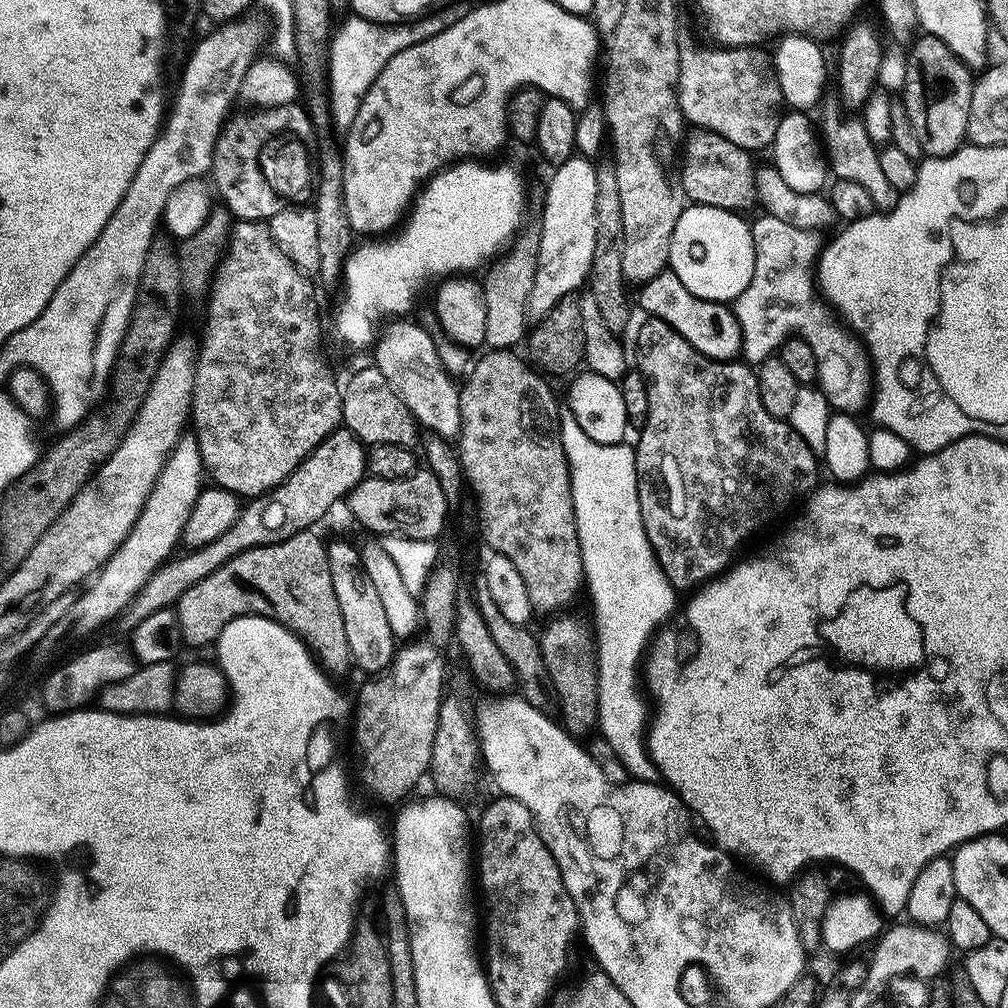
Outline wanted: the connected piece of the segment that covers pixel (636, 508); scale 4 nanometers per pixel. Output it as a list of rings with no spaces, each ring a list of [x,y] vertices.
[[[571,414],[560,417],[560,437],[572,475],[586,592],[592,595],[592,604],[596,607],[594,639],[600,677],[598,732],[614,746],[614,754],[622,758],[629,777],[652,782],[658,773],[648,752],[646,733],[650,727],[650,708],[640,697],[642,665],[654,637],[673,619],[678,592],[666,578],[642,522],[635,447],[627,443],[602,446],[594,442]]]

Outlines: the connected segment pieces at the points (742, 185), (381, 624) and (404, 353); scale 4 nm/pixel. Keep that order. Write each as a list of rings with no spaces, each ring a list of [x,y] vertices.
[[[692,130],[682,145],[682,179],[684,195],[693,205],[710,206],[737,214],[747,213],[747,208],[757,207],[756,175],[753,153],[734,146],[726,138],[713,132]]]
[[[344,540],[331,541],[328,544],[328,557],[330,574],[334,577],[334,591],[338,593],[338,602],[342,605],[342,619],[346,622],[346,642],[350,642],[355,667],[360,667],[364,672],[384,674],[396,661],[398,637],[394,630],[390,630],[386,606],[382,606],[378,586],[374,586],[366,570],[361,549],[356,549]]]
[[[400,318],[389,323],[392,325],[385,332],[383,329],[374,345],[374,367],[382,370],[386,382],[394,386],[398,398],[402,398],[402,402],[406,402],[408,409],[416,415],[417,424],[431,435],[440,436],[449,442],[455,441],[462,426],[460,388],[440,361],[438,340],[426,329],[419,328],[410,321],[408,318]]]

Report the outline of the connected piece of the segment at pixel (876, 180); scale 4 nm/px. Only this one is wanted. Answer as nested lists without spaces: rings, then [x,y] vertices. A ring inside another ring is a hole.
[[[834,104],[828,107],[822,116],[822,144],[826,149],[826,160],[830,165],[831,175],[858,182],[858,186],[865,188],[870,193],[870,198],[874,198],[877,213],[893,212],[900,202],[902,193],[890,184],[885,171],[882,170],[879,162],[881,149],[870,140],[863,119],[846,118],[844,115],[845,111]]]

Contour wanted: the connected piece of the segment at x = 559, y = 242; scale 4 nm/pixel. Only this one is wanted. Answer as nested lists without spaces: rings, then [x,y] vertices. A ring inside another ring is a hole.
[[[579,154],[565,164],[559,165],[548,184],[548,194],[544,198],[544,225],[538,229],[540,237],[540,257],[538,258],[538,278],[534,282],[534,294],[530,294],[528,311],[533,317],[545,318],[566,298],[575,297],[588,283],[594,262],[594,246],[598,242],[598,168],[591,159]]]

